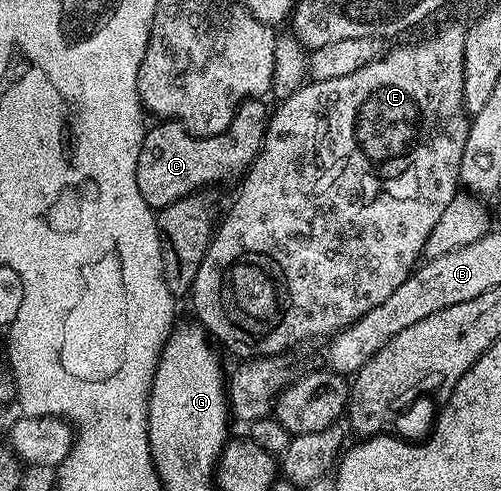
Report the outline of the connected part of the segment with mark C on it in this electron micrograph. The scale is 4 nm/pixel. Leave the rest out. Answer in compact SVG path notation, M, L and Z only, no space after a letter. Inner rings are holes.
M259 98L246 100L237 110L233 122L216 136L192 136L191 131L178 120L155 122L143 133L141 154L137 154L137 190L153 210L177 202L181 198L207 190L210 184L242 177L252 160L263 149L267 133L269 108Z

